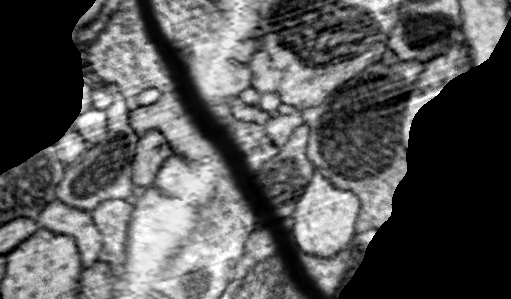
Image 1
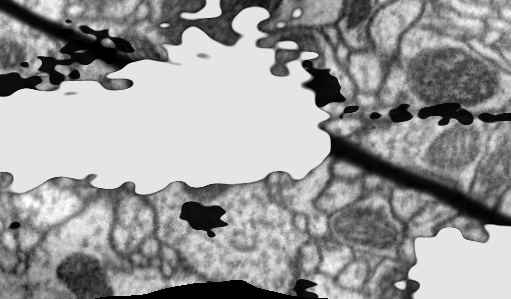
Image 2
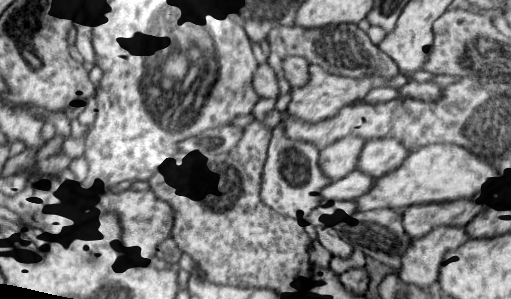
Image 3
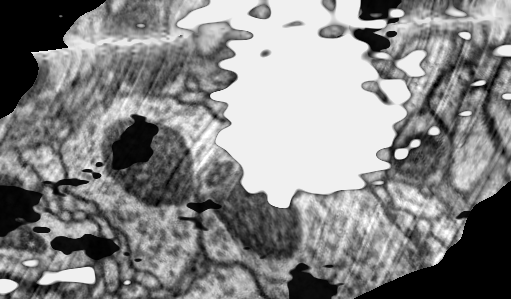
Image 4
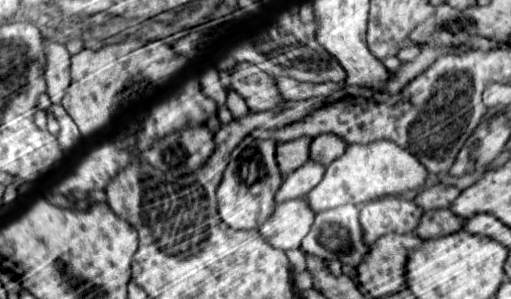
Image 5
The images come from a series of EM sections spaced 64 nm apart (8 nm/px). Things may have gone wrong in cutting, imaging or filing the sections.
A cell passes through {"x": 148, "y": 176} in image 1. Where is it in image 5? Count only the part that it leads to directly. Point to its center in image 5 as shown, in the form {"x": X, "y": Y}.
{"x": 291, "y": 222}

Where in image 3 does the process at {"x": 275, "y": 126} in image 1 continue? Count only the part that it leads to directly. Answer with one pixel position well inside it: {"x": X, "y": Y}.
{"x": 297, "y": 69}

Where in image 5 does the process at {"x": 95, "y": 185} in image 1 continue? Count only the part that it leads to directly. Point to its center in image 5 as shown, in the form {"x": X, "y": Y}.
{"x": 338, "y": 235}

